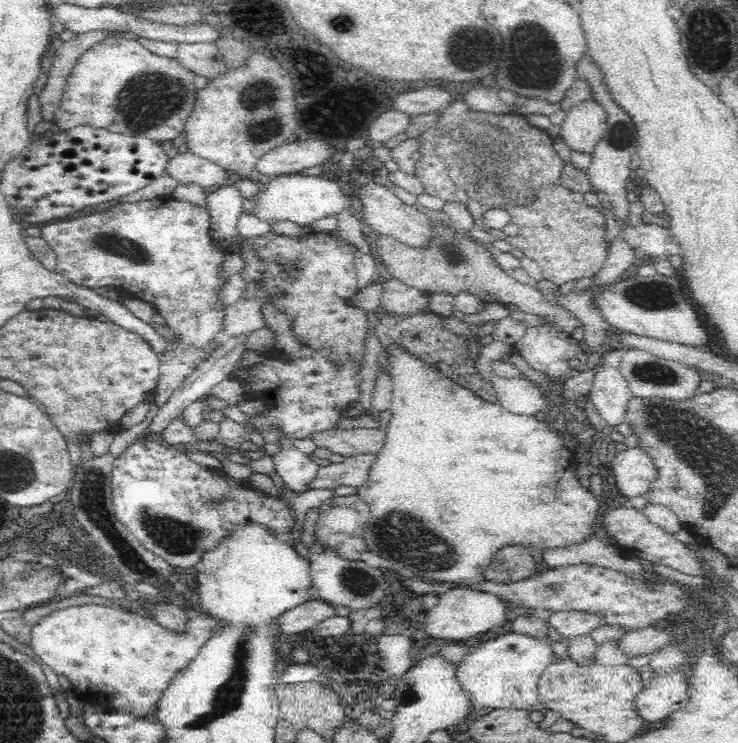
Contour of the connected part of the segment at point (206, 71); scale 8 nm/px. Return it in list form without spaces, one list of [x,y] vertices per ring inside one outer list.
[[[180,42],[177,45],[176,59],[192,73],[206,77],[210,74],[218,74],[220,70],[224,70],[224,66],[227,66],[220,51],[212,43]]]

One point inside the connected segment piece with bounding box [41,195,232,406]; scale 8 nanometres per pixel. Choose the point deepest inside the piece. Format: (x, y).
(162, 250)

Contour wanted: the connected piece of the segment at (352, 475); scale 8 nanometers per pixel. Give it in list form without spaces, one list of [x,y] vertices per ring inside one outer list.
[[[375,453],[354,454],[344,457],[343,462],[331,463],[321,466],[311,488],[316,486],[341,486],[360,487],[367,482],[370,464],[374,462]]]

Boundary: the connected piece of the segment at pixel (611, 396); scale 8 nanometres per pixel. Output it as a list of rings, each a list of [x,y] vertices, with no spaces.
[[[609,365],[598,373],[589,391],[592,402],[606,426],[616,426],[625,421],[633,396],[630,383],[617,368]]]

